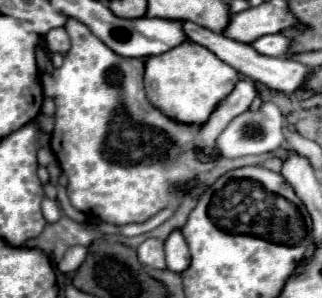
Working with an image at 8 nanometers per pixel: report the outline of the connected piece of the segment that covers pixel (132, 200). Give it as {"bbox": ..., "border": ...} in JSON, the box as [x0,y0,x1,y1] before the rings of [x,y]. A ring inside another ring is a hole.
{"bbox":[42,19,258,225],"border":[[[68,19],[64,27],[70,35],[72,47],[64,57],[60,69],[52,75],[42,77],[44,95],[52,97],[56,103],[56,127],[50,135],[50,147],[68,177],[68,197],[72,191],[70,203],[92,217],[98,217],[110,225],[128,225],[142,223],[166,209],[180,193],[172,193],[172,185],[180,185],[180,181],[192,181],[192,177],[200,179],[208,173],[218,161],[220,151],[216,149],[216,139],[224,131],[224,127],[240,113],[244,113],[252,99],[258,95],[254,89],[254,81],[238,81],[236,87],[208,117],[204,125],[184,125],[180,121],[172,121],[164,113],[160,113],[144,93],[142,59],[128,59],[116,55],[108,49],[84,23],[76,19]],[[198,153],[204,153],[208,161],[200,161]]]}

